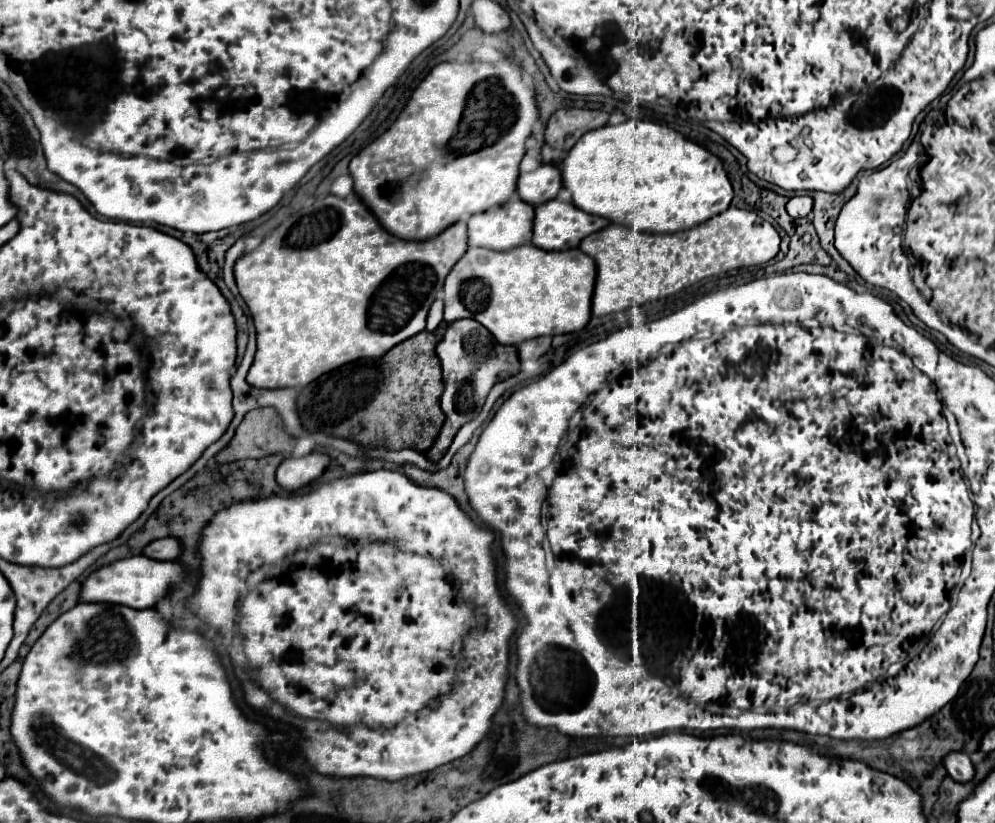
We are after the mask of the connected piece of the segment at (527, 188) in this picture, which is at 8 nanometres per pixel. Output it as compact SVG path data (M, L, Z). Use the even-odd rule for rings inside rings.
M542 163L530 173L522 173L518 179L518 195L530 205L550 201L562 189L562 173L556 163Z

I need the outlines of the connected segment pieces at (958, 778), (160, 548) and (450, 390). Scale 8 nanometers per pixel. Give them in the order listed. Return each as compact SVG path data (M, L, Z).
M956 751L956 753L946 755L944 765L946 765L948 775L950 775L956 783L968 783L968 781L972 781L974 775L976 775L972 761L970 761L968 755L962 753L962 751Z
M174 537L156 539L144 547L142 555L156 561L174 561L180 555L180 541L176 541Z
M460 319L460 321L450 323L442 341L436 347L436 355L442 363L444 393L440 397L440 405L446 415L446 421L444 421L440 437L436 439L432 449L428 451L428 457L434 461L440 459L444 455L444 451L450 447L456 431L480 413L492 385L516 375L520 369L518 349L500 345L492 337L492 333L474 319Z

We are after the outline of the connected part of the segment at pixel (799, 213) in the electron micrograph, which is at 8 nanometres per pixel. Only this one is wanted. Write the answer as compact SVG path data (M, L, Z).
M792 197L786 205L790 217L806 217L812 211L812 197Z

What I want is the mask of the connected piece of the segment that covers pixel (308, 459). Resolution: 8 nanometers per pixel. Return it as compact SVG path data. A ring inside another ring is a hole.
M308 453L304 457L288 457L280 463L276 471L276 481L284 491L300 489L314 479L318 479L330 463L330 457L324 453Z

